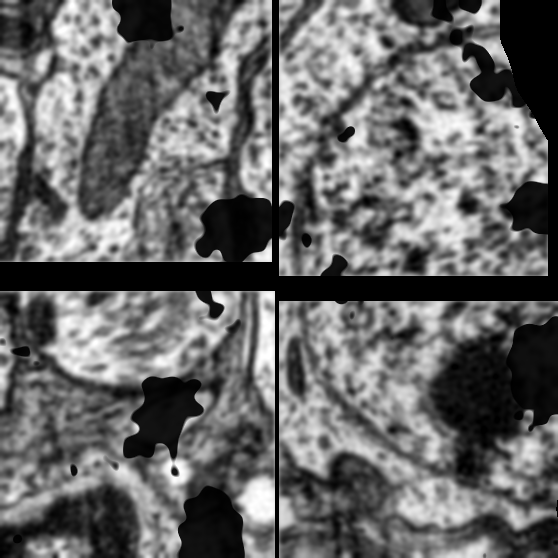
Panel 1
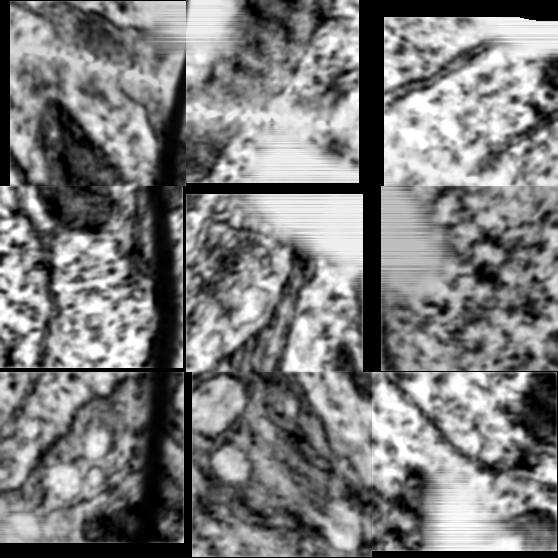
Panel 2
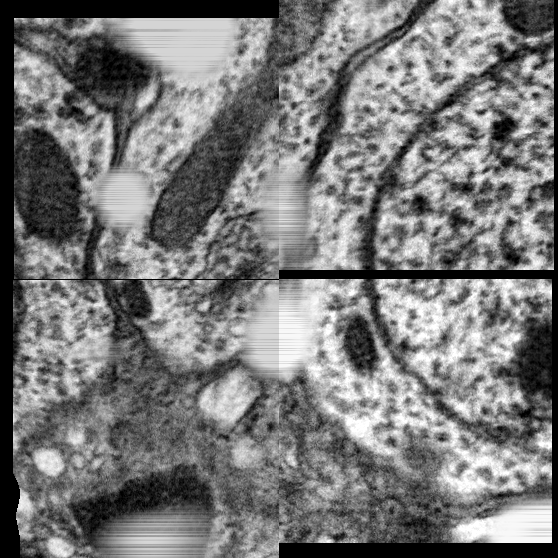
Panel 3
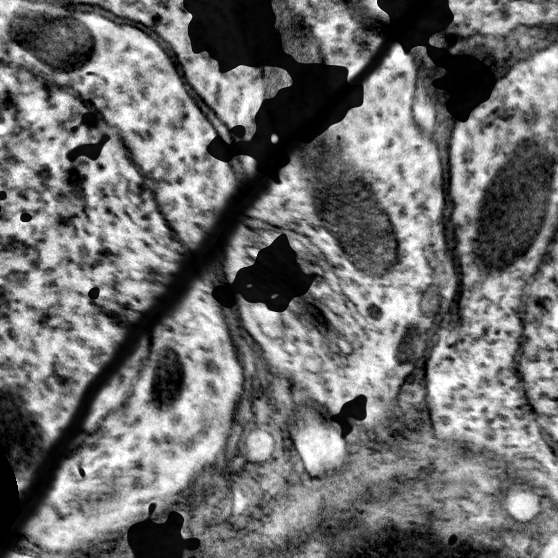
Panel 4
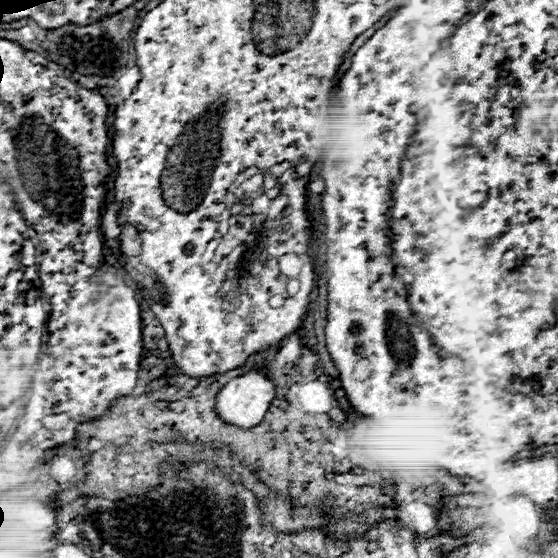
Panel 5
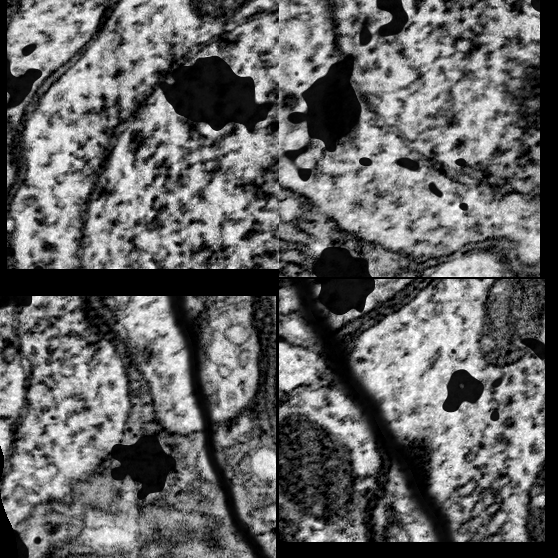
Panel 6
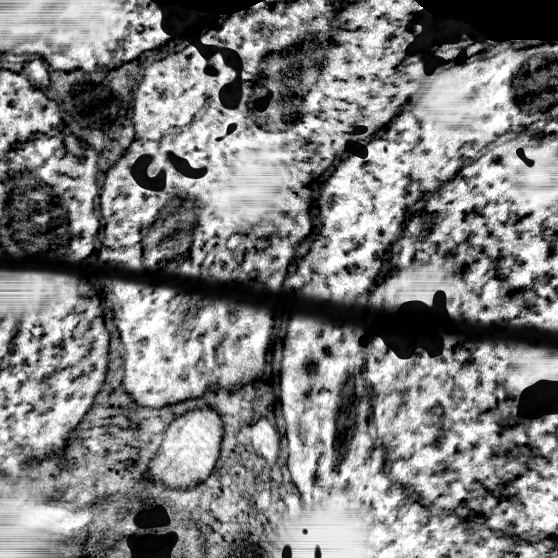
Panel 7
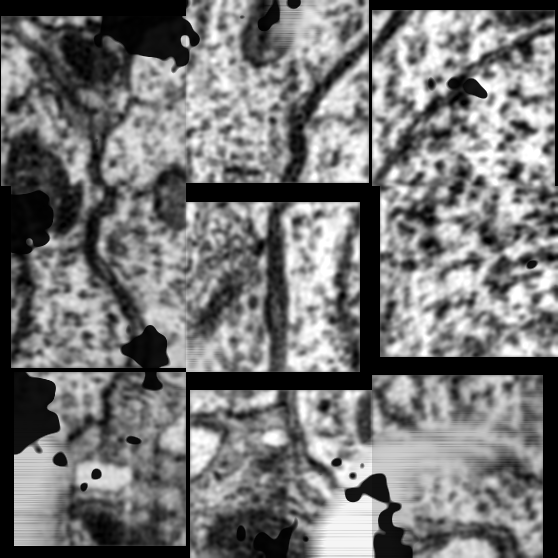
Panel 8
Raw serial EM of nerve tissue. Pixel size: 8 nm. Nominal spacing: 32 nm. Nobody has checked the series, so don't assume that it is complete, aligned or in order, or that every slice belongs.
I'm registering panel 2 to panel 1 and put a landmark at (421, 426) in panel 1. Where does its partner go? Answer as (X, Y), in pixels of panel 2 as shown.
(493, 430)

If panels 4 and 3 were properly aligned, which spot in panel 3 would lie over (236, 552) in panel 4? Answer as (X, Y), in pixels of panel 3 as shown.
(293, 504)

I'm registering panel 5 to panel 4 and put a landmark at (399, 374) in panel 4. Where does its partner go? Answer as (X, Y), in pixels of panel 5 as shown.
(166, 316)

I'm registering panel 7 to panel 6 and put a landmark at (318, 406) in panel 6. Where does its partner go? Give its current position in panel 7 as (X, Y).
(46, 158)

